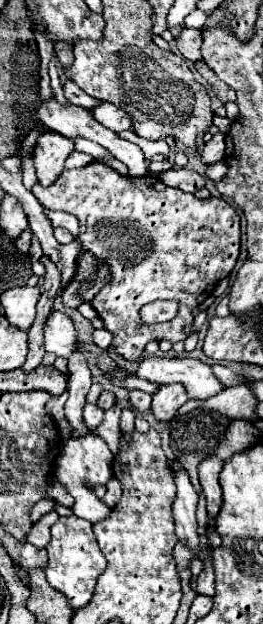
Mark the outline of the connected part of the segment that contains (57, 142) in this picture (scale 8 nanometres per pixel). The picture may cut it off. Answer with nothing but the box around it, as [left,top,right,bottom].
[35,131,73,185]

